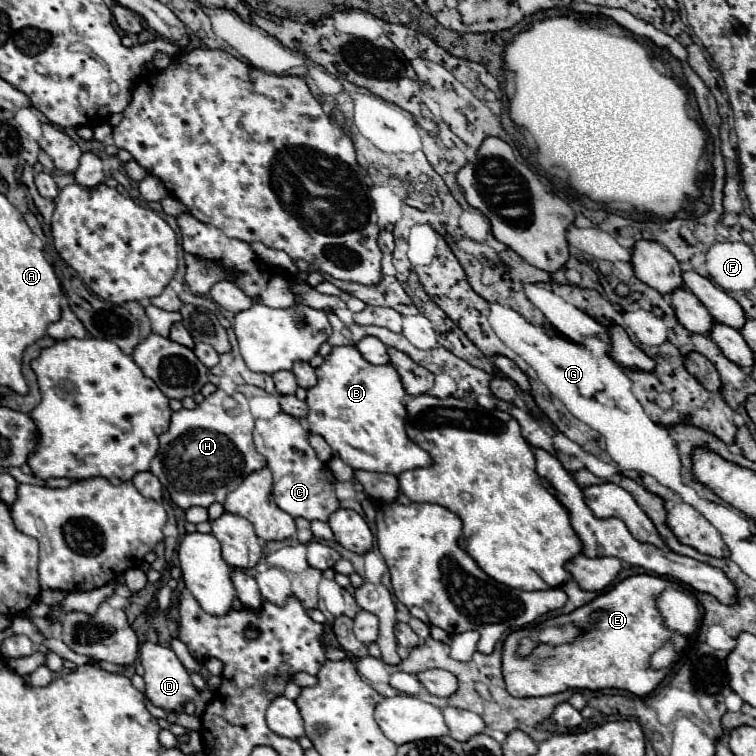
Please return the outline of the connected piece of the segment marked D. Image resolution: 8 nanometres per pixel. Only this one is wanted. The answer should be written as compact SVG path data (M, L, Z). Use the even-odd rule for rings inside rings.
M145 642L141 646L141 656L139 656L139 662L143 664L145 668L145 684L147 684L147 698L159 706L159 708L165 708L165 710L171 710L171 712L177 712L181 710L181 706L185 702L195 702L195 716L201 718L207 702L213 698L213 692L211 690L197 690L191 682L191 676L187 672L187 668L179 662L177 654L169 648L169 646L161 646L161 644L151 644L151 642Z

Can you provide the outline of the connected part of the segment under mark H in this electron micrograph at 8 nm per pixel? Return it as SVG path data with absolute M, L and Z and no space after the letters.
M217 390L211 396L207 396L195 410L183 408L173 414L169 430L165 434L161 434L159 454L151 462L151 472L169 490L171 500L179 508L185 508L185 510L191 506L207 508L213 502L225 502L227 494L233 492L245 480L247 474L267 466L265 456L261 456L255 450L253 428L255 428L255 418L249 410L249 400L241 392L235 392L233 396L229 396L223 390Z

